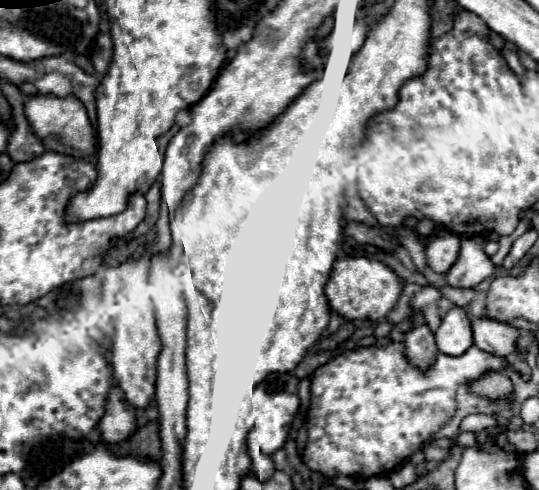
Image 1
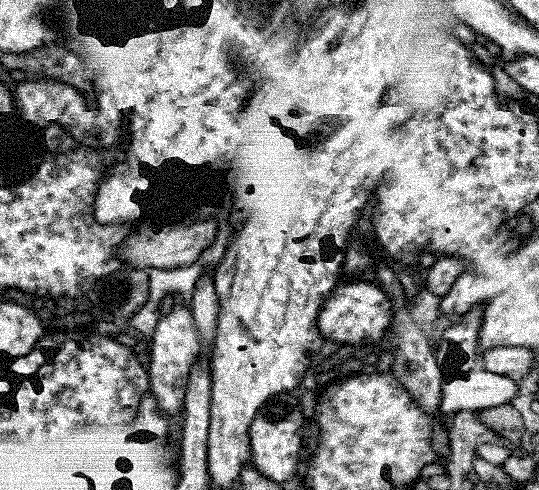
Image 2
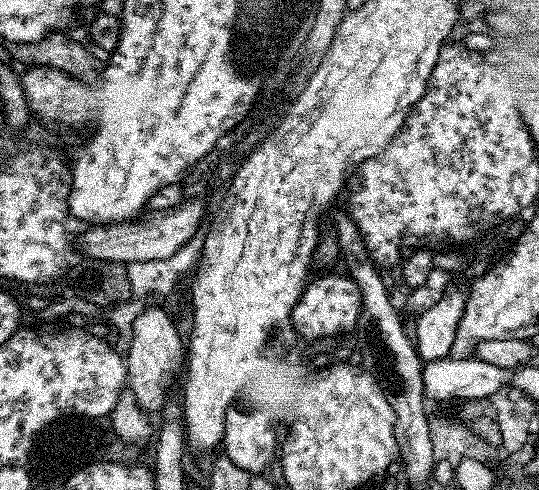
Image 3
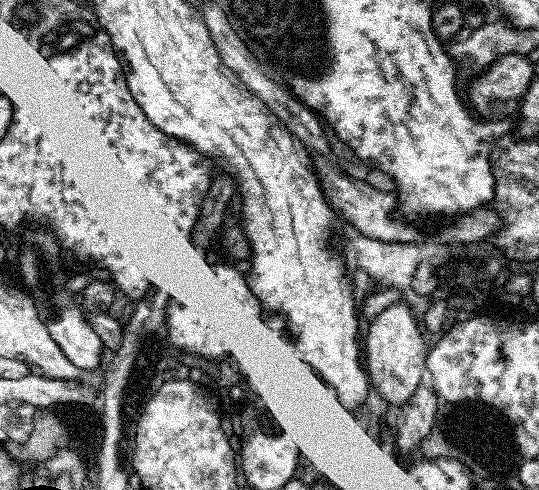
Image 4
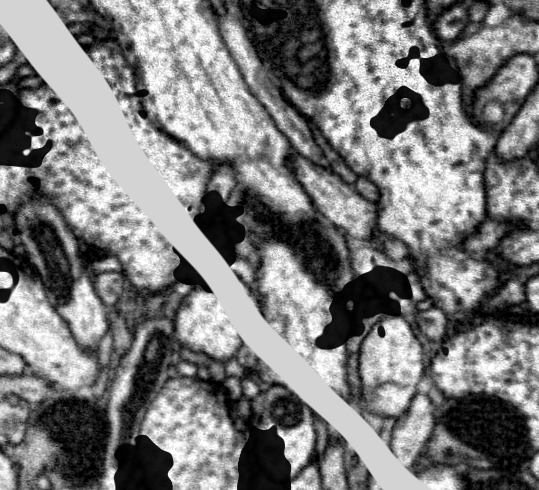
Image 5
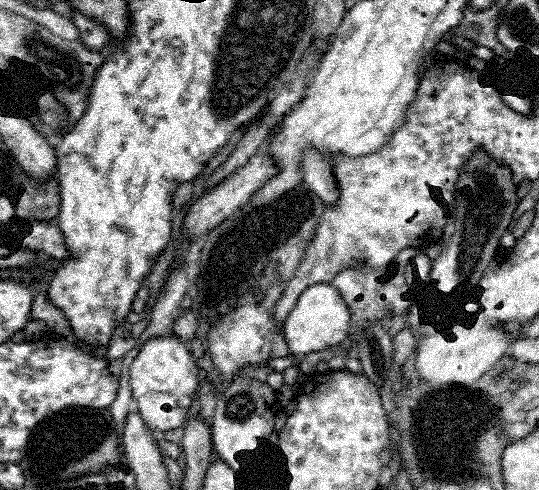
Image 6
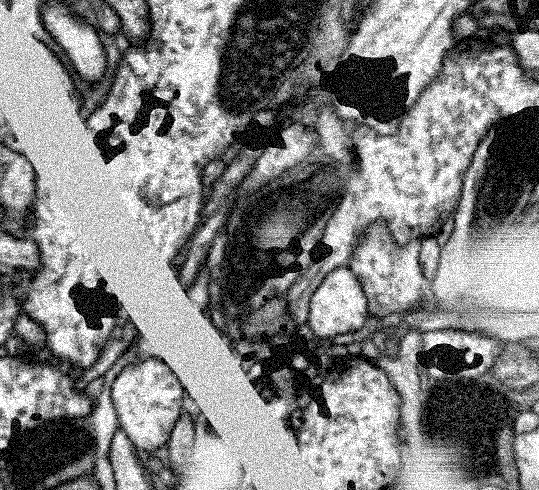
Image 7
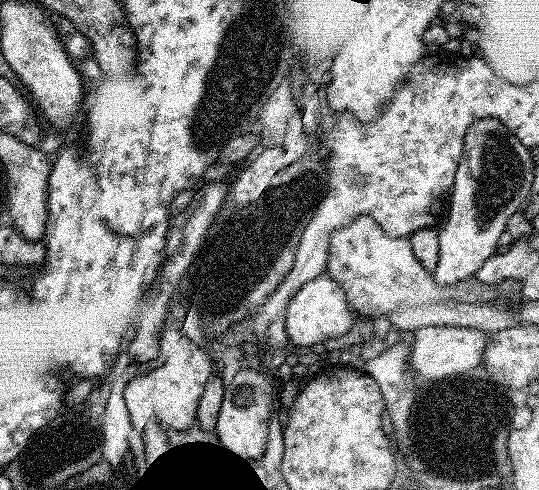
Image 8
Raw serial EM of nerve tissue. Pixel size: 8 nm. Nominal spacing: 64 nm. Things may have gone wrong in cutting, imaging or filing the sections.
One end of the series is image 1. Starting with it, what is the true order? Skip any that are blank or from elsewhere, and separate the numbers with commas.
1, 2, 3, 4, 5, 6, 7, 8

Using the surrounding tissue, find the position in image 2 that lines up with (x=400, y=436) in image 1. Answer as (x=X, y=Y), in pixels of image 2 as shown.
(x=408, y=462)

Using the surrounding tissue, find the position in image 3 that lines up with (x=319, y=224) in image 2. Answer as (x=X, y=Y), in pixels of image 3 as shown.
(x=295, y=214)

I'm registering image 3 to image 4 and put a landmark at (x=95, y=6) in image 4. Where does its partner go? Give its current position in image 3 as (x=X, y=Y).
(x=456, y=18)

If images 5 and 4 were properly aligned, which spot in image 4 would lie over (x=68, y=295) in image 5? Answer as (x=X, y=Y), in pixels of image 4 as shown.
(x=55, y=309)

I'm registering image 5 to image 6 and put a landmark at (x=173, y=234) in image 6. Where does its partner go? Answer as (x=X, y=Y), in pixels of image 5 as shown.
(x=374, y=226)

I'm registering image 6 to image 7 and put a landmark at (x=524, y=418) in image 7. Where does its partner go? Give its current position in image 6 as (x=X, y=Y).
(x=512, y=427)

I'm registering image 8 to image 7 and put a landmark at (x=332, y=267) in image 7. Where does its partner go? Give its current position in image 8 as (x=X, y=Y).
(x=312, y=275)

